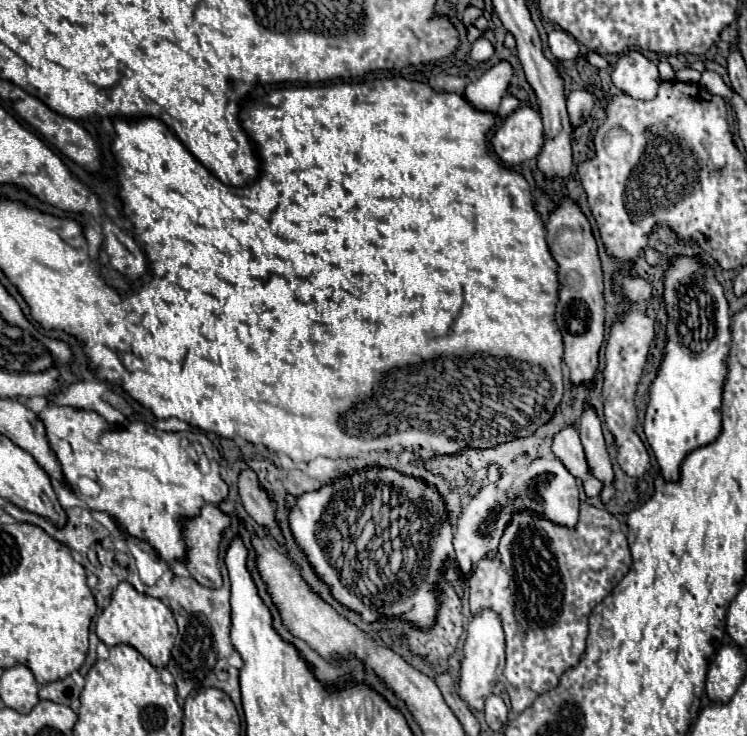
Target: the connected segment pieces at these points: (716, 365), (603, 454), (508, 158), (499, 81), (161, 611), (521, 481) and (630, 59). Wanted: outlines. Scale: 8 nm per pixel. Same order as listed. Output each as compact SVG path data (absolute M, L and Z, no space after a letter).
M673 257L665 271L665 303L669 313L667 323L667 347L661 369L651 385L651 401L645 415L645 437L657 459L659 473L665 481L677 481L681 477L681 463L689 451L705 447L721 435L721 387L725 387L725 371L731 349L731 319L729 305L723 295L723 287L715 281L711 267L691 257Z
M591 407L585 409L583 417L581 417L581 427L579 427L579 435L581 435L581 443L585 447L585 455L587 455L587 463L589 469L593 473L593 477L601 479L603 489L601 489L601 501L607 503L613 493L613 465L609 459L609 451L603 439L603 429L601 429L601 421L595 415L595 411Z
M519 107L495 131L493 147L505 165L519 165L535 159L545 143L545 131L539 111Z
M501 61L495 67L491 67L479 81L473 81L465 89L465 97L469 103L473 103L481 111L497 113L503 93L509 87L509 79L513 75L513 69L509 63Z
M119 583L119 587L111 595L109 607L97 619L95 633L107 647L115 647L121 643L131 645L147 661L151 661L153 667L163 669L171 658L171 647L177 637L177 623L161 599L137 593L129 583Z
M535 459L527 471L517 475L507 487L501 489L497 483L485 485L463 509L453 533L455 555L465 575L471 575L481 559L493 559L497 555L501 535L517 511L533 511L551 523L561 523L561 527L575 527L579 521L579 491L575 477L559 459Z
M641 51L623 53L613 65L611 81L635 99L653 99L661 85L657 65Z

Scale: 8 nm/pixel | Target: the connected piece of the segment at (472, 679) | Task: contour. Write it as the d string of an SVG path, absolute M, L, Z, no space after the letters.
M481 611L479 615L473 617L467 629L467 639L463 645L463 659L461 659L461 673L459 673L459 683L457 683L459 697L473 711L483 711L483 701L491 693L503 669L505 669L505 635L501 629L501 621L493 611Z

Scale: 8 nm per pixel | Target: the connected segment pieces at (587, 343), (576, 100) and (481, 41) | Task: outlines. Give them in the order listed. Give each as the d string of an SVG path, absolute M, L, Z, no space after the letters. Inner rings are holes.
M563 195L557 209L547 221L547 245L553 259L559 265L559 281L563 285L557 305L557 325L563 333L565 355L563 361L569 367L569 379L573 385L591 385L599 367L599 349L605 341L605 299L603 299L603 271L597 253L597 243L591 231L591 223L577 205L575 199ZM571 323L581 323L581 329L571 329Z
M585 89L571 91L569 93L569 103L567 103L571 125L579 127L589 117L593 105L595 105L595 95L591 91L585 91Z
M479 37L479 39L471 45L471 51L469 51L471 59L491 59L493 53L495 53L495 49L493 49L493 45L491 45L485 37Z

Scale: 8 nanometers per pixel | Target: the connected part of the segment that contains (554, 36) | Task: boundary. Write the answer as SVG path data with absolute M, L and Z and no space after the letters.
M553 29L549 33L549 47L551 47L551 53L561 61L575 61L579 55L577 41L563 29Z

